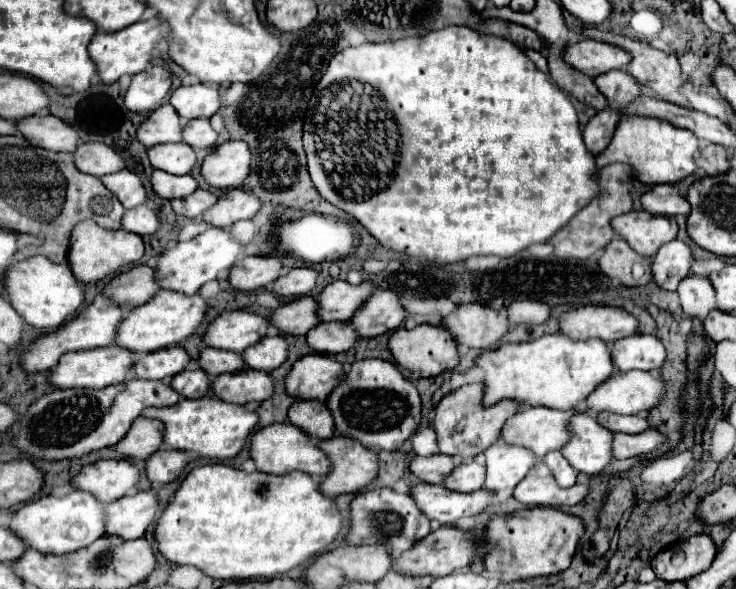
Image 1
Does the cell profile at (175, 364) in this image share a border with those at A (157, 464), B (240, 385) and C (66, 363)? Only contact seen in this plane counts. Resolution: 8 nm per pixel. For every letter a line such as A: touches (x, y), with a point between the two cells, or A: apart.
A: apart
B: apart
C: touches (131, 365)

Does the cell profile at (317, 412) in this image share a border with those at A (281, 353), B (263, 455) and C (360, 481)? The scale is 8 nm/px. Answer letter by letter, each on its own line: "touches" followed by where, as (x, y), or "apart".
A: apart
B: touches (301, 430)
C: touches (325, 439)

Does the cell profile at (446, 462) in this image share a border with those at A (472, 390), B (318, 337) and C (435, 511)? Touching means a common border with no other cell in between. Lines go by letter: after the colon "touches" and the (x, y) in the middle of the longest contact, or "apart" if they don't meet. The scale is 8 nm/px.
A: touches (448, 455)
B: apart
C: touches (428, 482)

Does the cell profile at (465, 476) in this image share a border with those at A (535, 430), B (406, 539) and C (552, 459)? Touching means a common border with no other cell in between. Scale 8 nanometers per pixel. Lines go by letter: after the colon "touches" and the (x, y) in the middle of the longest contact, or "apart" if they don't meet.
A: apart
B: apart
C: apart

